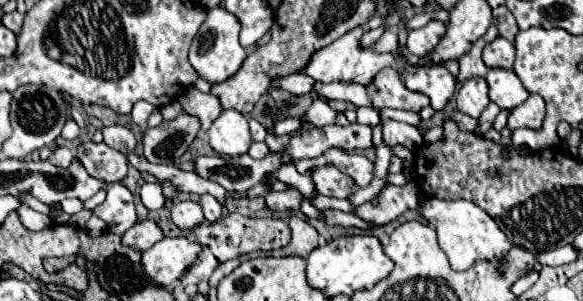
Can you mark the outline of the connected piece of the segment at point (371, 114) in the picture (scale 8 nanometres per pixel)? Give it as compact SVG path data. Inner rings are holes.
M359 107L359 123L375 127L379 123L379 113L373 107Z

